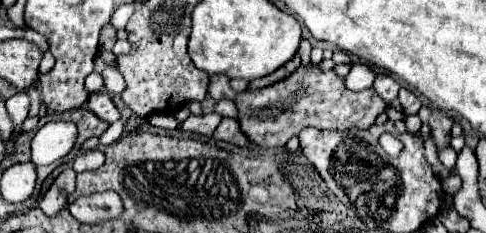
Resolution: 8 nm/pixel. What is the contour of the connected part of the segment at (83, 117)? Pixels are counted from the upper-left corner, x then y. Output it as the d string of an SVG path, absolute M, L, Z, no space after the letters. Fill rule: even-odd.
M74 109L72 121L78 125L78 141L76 141L76 147L73 147L71 151L71 158L76 158L84 141L88 137L100 137L108 129L108 123L92 115L92 111L88 109Z

